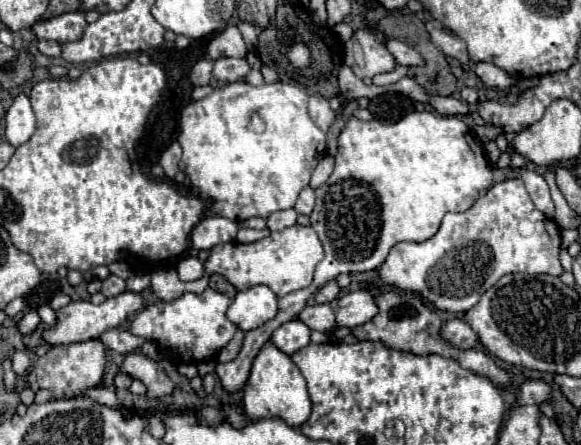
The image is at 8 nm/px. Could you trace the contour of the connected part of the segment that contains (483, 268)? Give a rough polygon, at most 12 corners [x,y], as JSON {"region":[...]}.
{"region":[[520,178],[398,242],[384,284],[464,314],[504,274],[560,276]]}

